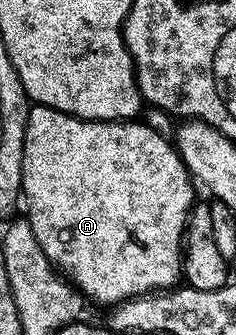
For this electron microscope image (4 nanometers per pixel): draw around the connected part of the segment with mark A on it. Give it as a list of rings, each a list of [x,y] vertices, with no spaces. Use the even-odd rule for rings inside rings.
[[[33,105],[27,117],[27,137],[23,147],[23,192],[24,206],[29,206],[27,218],[43,253],[54,267],[60,269],[75,284],[78,291],[97,303],[116,305],[126,299],[146,295],[149,292],[168,291],[176,288],[183,279],[183,244],[189,225],[189,217],[195,206],[193,187],[195,179],[190,174],[180,152],[153,127],[142,121],[106,121],[104,119],[79,119],[76,114],[57,111],[54,107]]]

